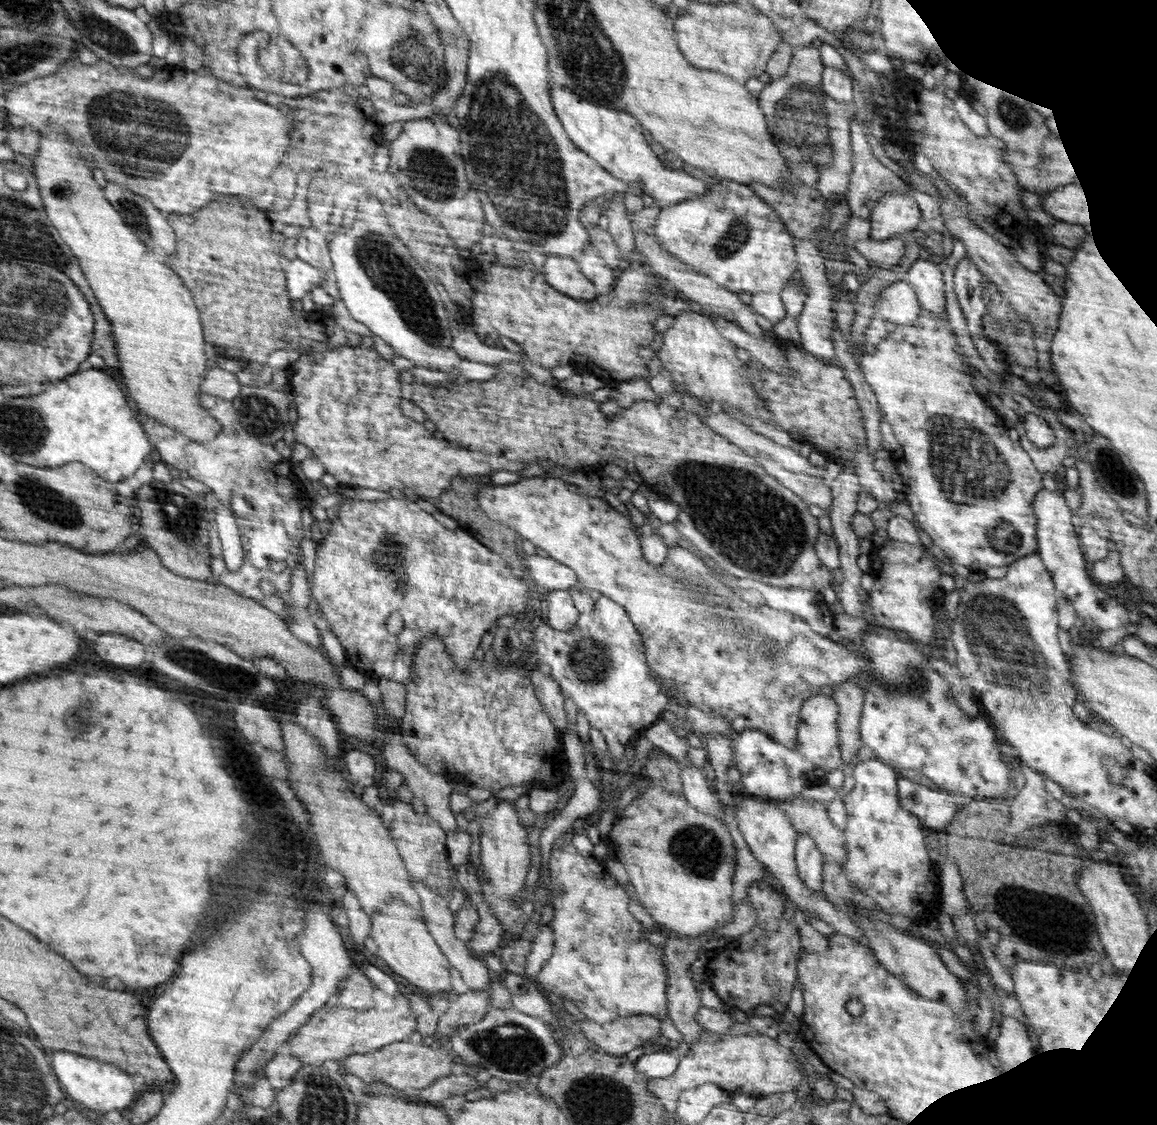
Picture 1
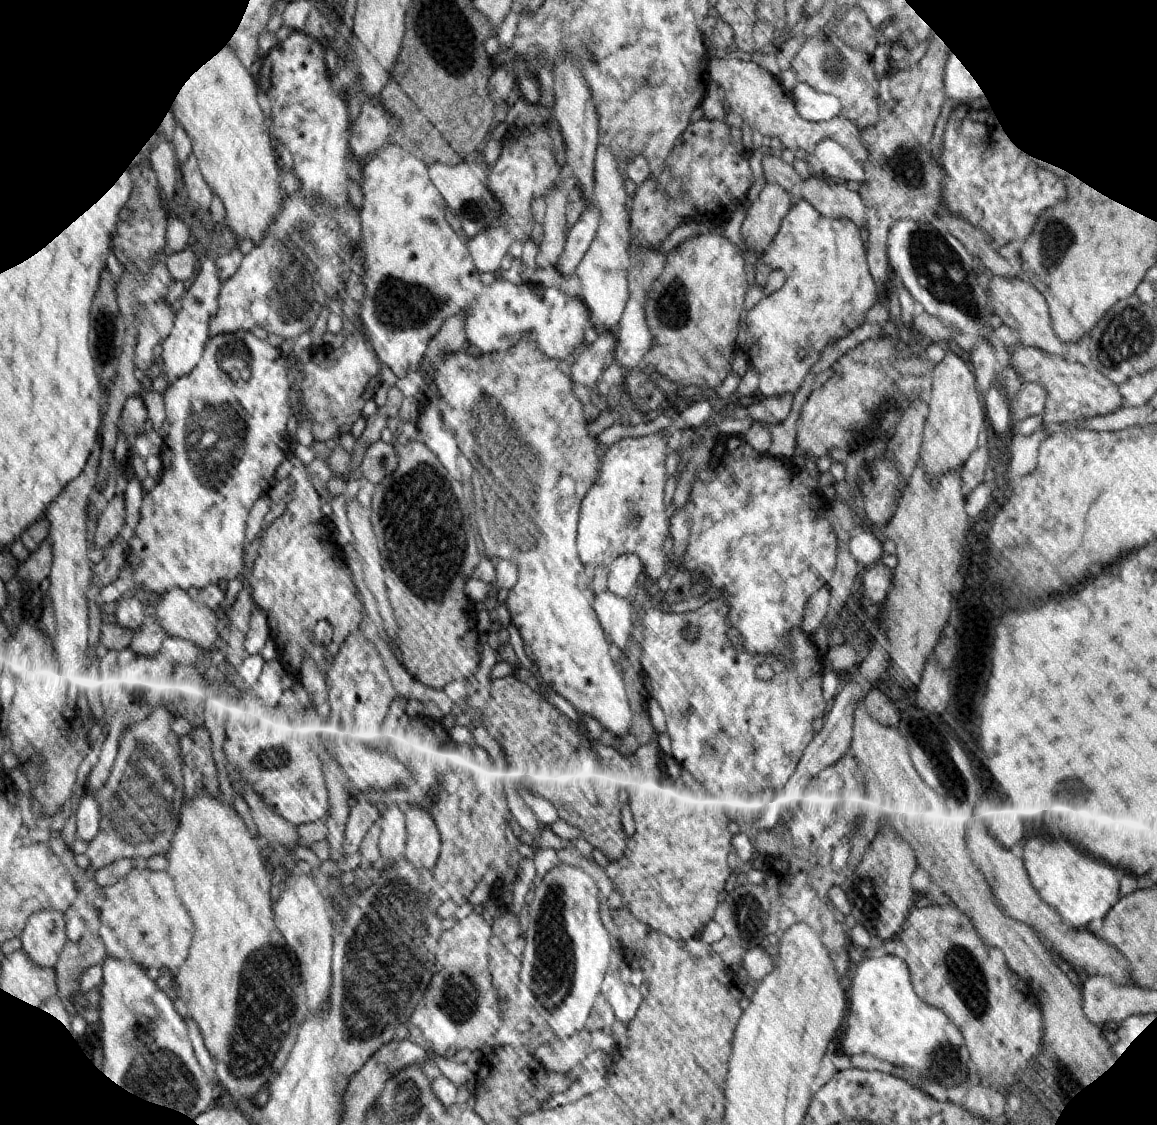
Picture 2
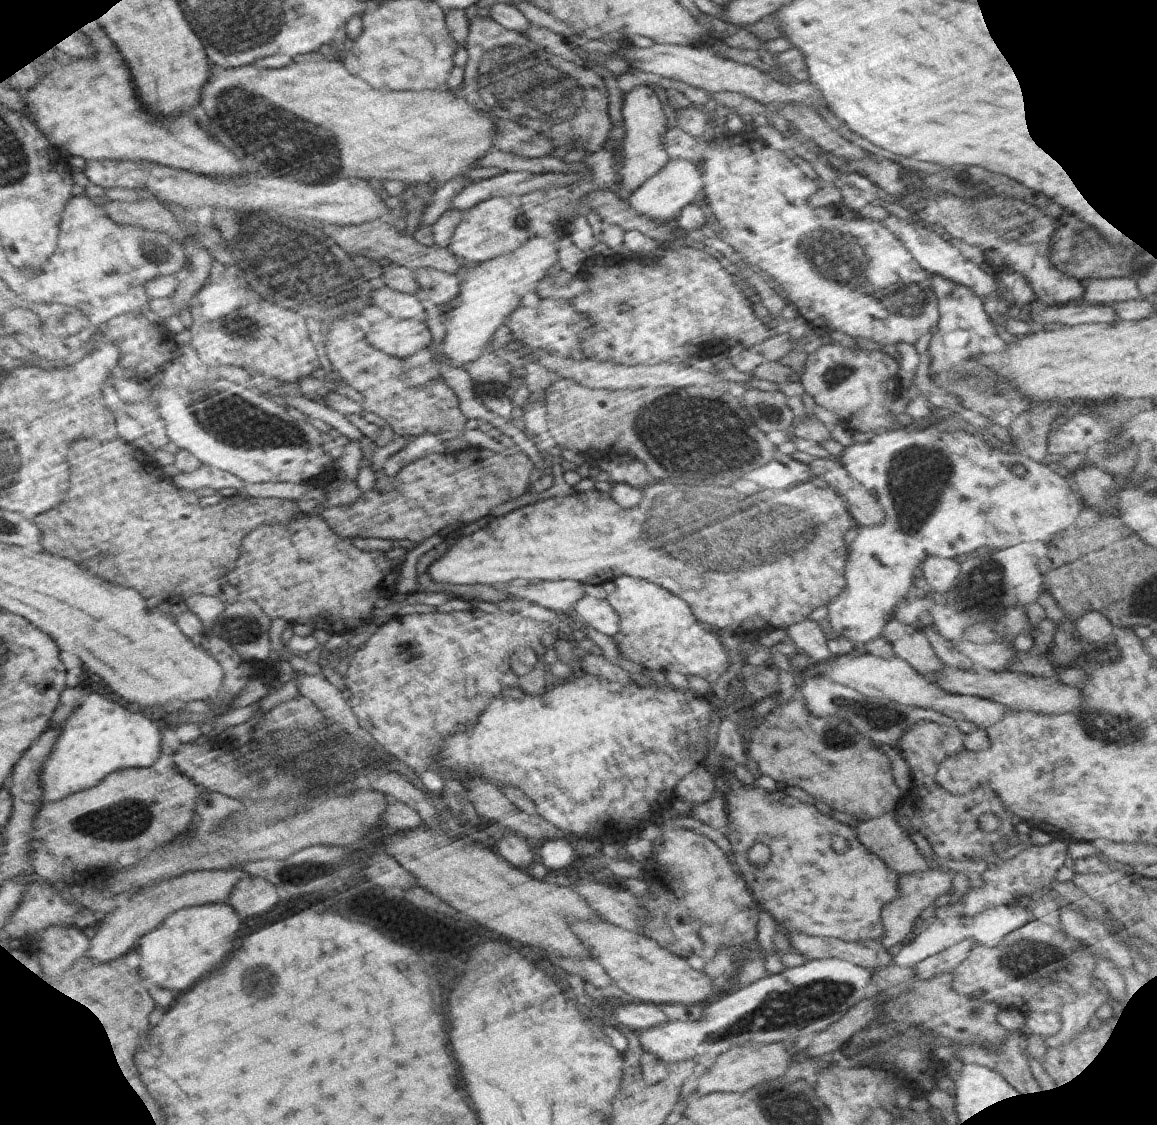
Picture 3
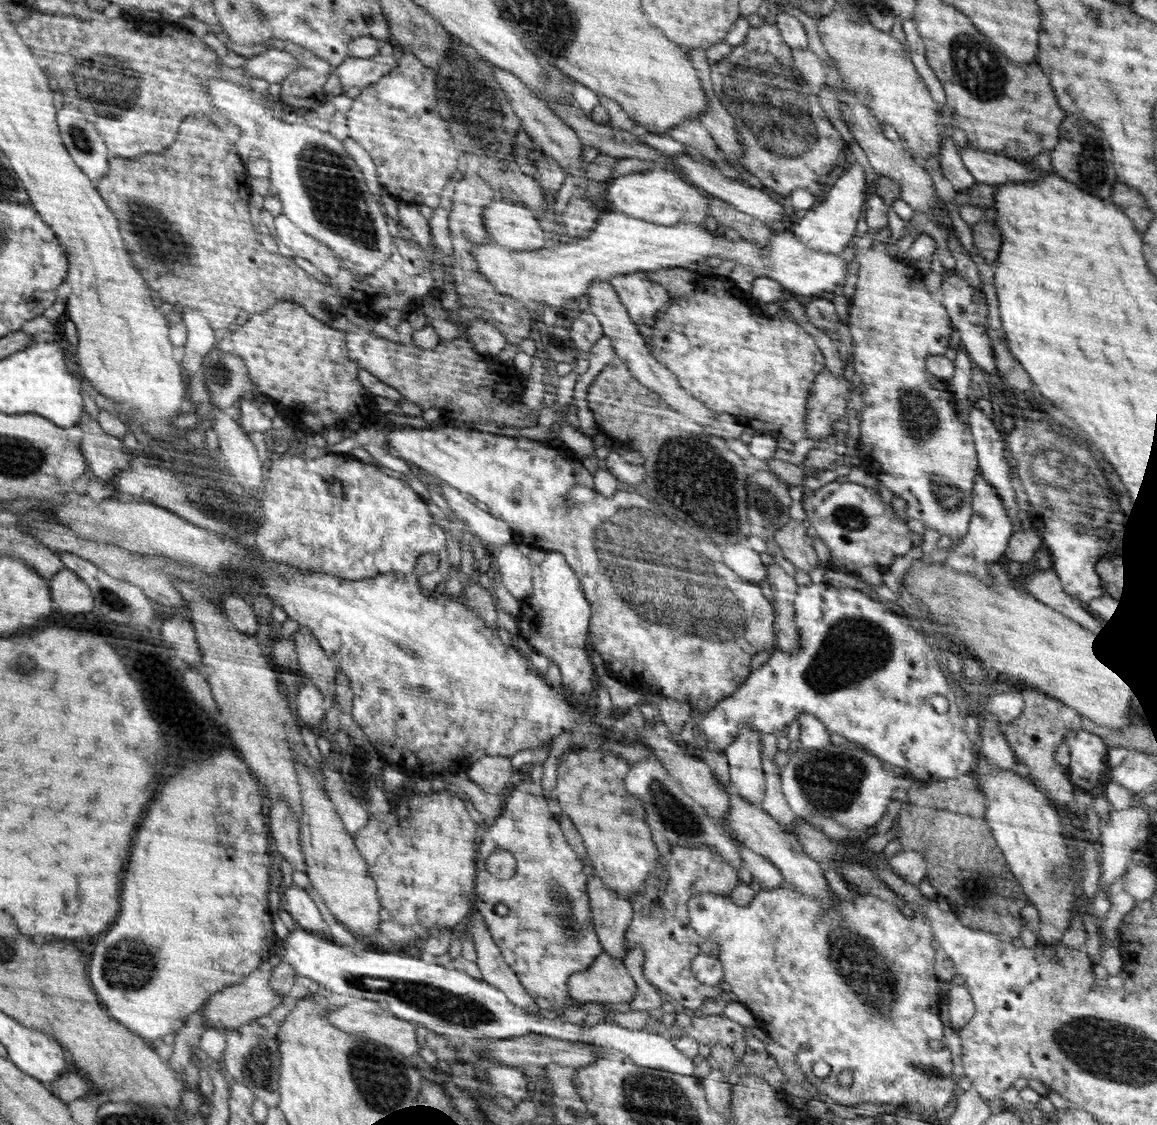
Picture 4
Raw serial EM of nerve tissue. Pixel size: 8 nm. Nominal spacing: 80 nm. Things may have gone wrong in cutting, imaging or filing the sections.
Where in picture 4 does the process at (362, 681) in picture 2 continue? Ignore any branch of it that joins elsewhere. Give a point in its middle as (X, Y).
(644, 300)

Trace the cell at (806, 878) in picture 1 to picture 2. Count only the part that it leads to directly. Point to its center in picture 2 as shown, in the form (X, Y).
(580, 235)

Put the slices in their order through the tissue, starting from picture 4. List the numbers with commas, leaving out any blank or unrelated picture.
4, 3, 2, 1

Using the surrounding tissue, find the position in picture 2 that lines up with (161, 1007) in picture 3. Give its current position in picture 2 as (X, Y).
(1134, 883)

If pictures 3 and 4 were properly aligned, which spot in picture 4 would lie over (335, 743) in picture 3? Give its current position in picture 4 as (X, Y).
(226, 519)

